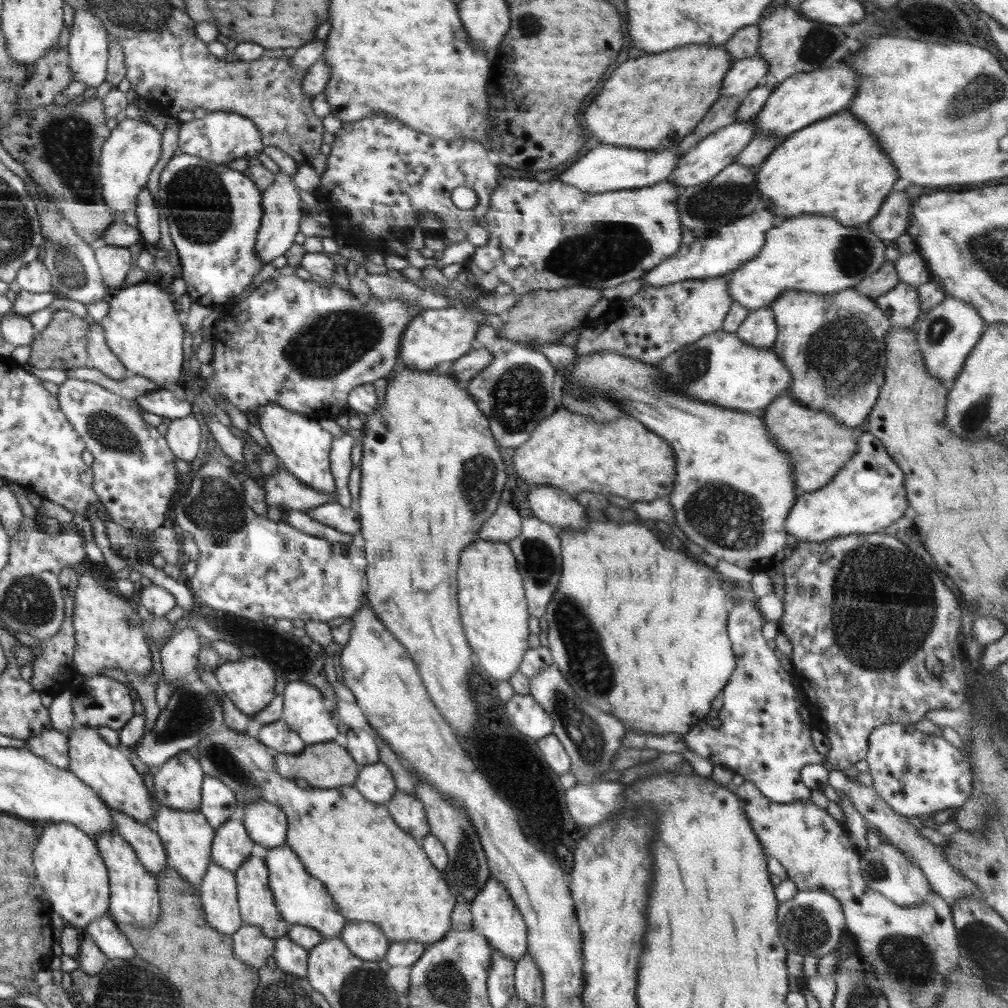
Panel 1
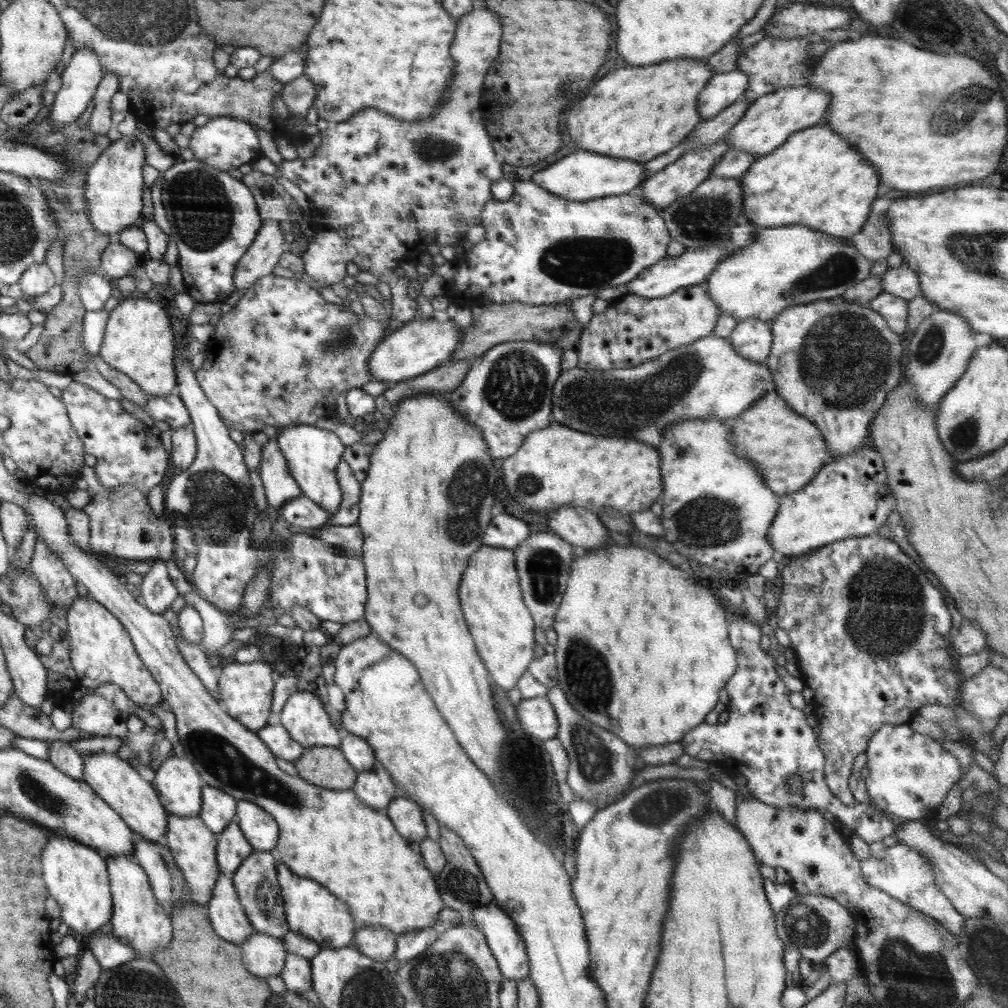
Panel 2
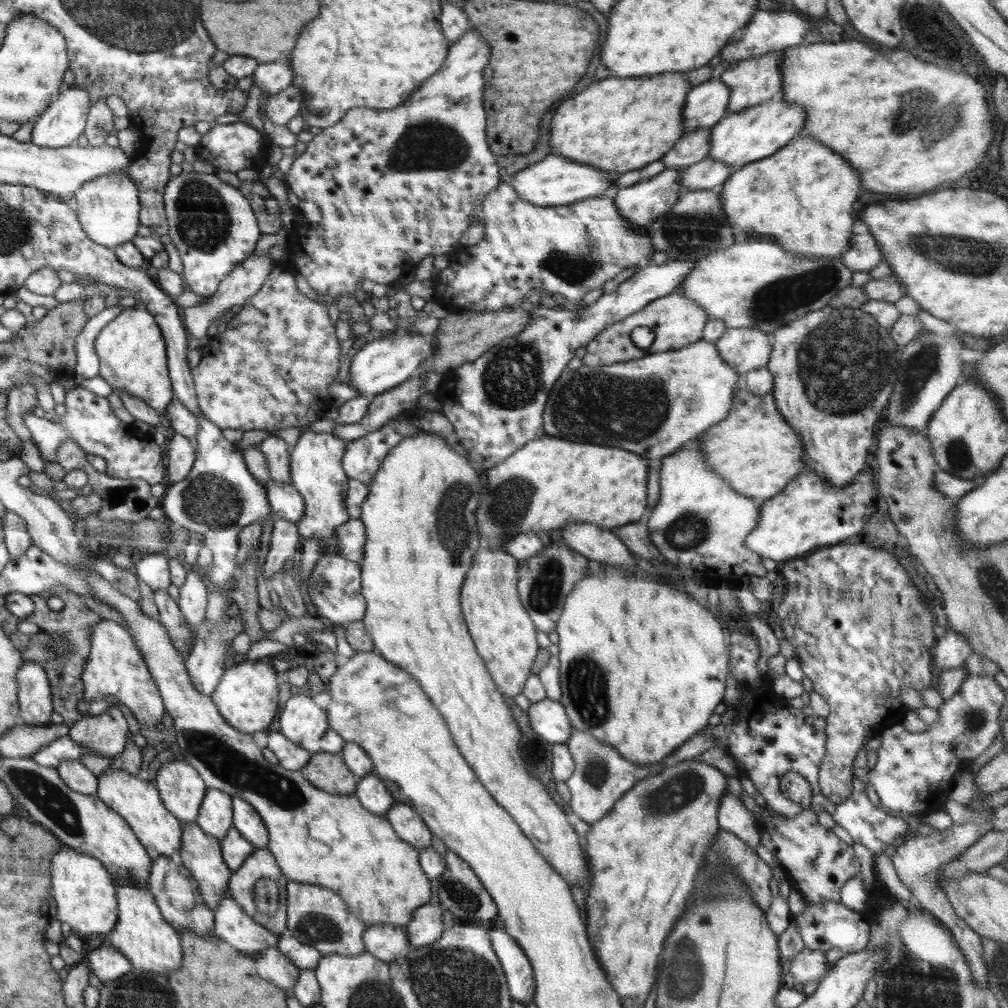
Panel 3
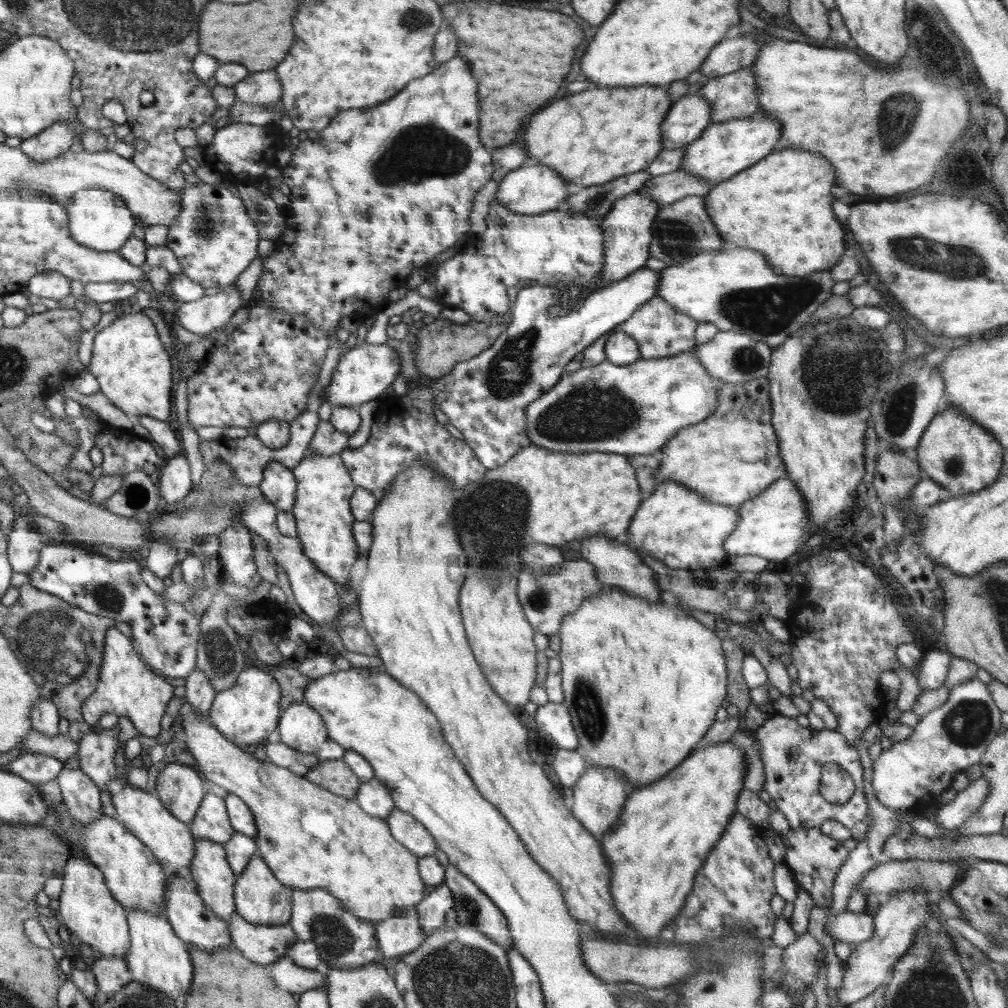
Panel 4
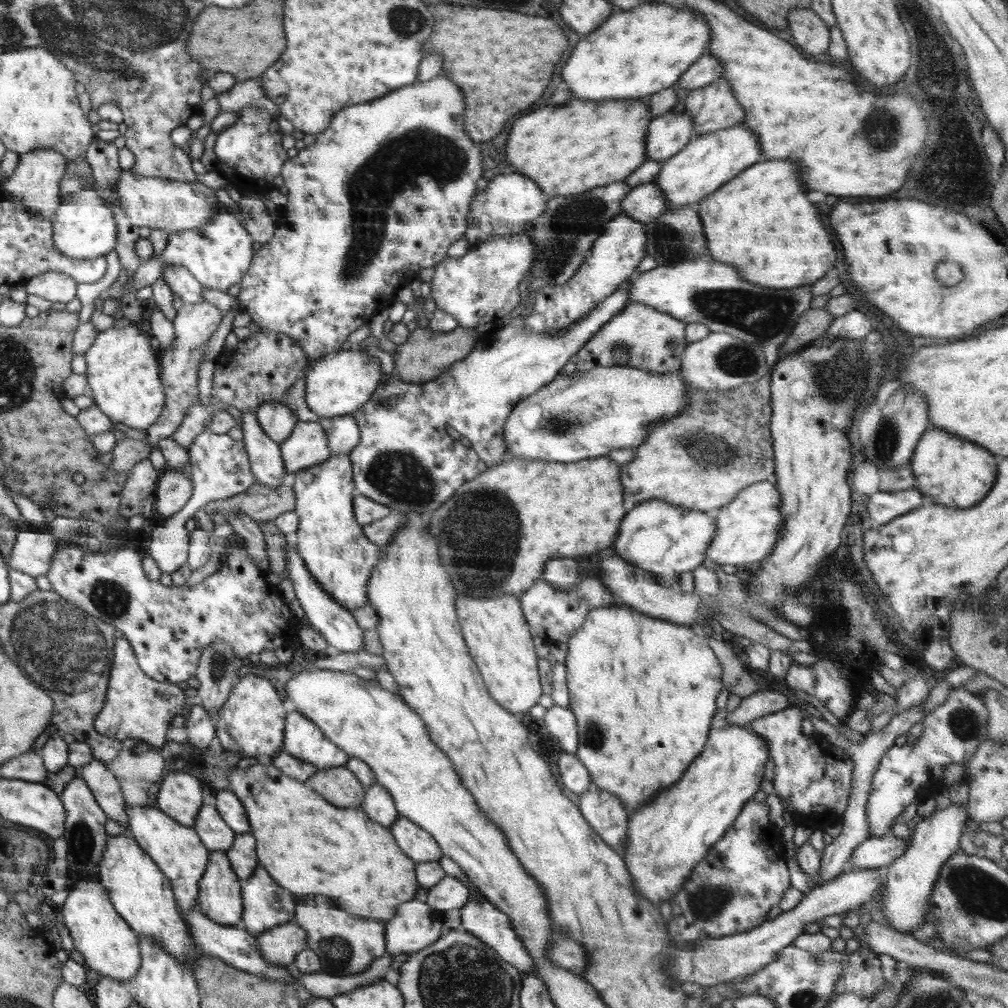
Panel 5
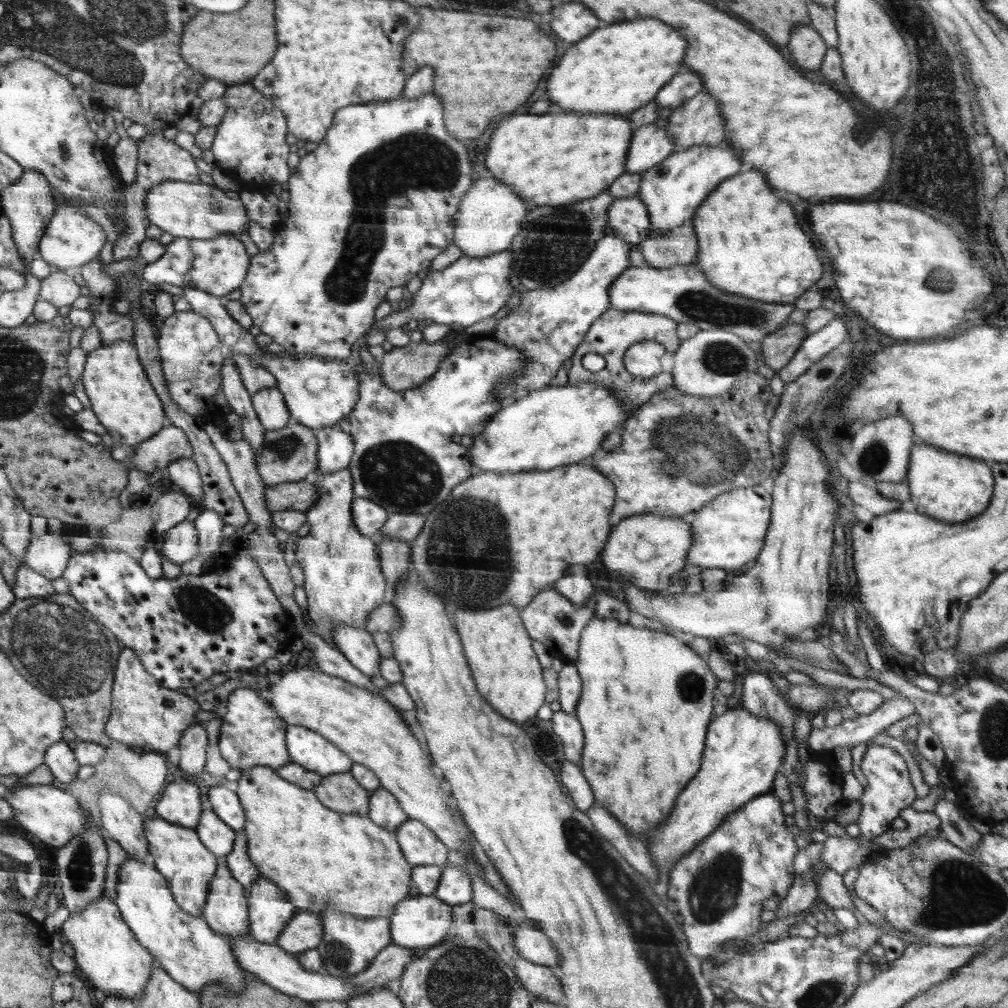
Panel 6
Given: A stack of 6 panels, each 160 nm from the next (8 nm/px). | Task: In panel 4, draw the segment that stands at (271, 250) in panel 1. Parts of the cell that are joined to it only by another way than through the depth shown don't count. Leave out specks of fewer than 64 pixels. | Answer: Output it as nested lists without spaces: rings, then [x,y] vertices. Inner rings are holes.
[[[238,279],[230,287],[219,288],[218,294],[181,303],[175,317],[190,333],[202,335],[220,331],[240,306]]]

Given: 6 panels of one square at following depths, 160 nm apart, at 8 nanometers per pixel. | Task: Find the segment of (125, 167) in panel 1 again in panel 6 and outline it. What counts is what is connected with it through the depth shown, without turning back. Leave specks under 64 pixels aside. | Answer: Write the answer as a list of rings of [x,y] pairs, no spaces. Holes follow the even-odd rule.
[[[59,202],[58,210],[55,211],[54,218],[48,224],[43,239],[40,240],[38,250],[40,256],[52,266],[52,269],[65,271],[73,266],[81,267],[99,256],[107,236],[101,226],[90,219],[88,211],[82,207]]]

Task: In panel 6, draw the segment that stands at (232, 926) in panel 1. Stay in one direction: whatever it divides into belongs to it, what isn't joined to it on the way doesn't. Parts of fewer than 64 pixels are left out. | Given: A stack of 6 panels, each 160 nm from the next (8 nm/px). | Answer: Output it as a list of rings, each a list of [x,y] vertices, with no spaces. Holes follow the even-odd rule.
[[[299,910],[295,919],[280,933],[276,945],[296,956],[301,952],[316,949],[322,940],[323,921],[320,920],[320,916],[310,911]]]

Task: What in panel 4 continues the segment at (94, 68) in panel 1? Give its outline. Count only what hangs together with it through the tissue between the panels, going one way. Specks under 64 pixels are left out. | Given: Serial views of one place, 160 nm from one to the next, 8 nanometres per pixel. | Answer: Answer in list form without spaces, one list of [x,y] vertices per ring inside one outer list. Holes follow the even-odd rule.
[[[57,122],[40,132],[39,135],[23,140],[19,148],[28,154],[28,157],[42,163],[42,161],[64,155],[78,138],[80,138],[80,134],[71,124]]]

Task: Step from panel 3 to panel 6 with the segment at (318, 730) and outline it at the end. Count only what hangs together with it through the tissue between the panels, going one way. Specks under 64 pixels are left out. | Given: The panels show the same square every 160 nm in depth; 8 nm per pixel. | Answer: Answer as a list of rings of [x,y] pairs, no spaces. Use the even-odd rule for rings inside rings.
[[[287,725],[286,741],[291,761],[323,778],[350,772],[354,766],[347,753],[310,728]]]

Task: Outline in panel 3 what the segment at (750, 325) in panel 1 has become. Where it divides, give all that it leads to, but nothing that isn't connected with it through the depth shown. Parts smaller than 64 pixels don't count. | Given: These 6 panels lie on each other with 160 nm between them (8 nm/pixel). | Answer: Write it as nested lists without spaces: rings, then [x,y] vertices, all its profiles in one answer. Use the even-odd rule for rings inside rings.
[[[730,328],[715,342],[719,357],[735,368],[742,377],[750,370],[765,367],[772,352],[772,336],[762,332],[759,328]]]

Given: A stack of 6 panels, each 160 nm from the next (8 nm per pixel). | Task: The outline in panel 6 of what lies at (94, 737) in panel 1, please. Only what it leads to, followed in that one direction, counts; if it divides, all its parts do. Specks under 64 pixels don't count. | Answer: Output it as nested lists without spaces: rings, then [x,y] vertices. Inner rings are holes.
[[[163,817],[145,818],[147,844],[150,846],[149,861],[167,877],[179,907],[194,917],[201,917],[207,904],[211,880],[218,870],[219,858],[199,839],[195,829],[172,824]]]

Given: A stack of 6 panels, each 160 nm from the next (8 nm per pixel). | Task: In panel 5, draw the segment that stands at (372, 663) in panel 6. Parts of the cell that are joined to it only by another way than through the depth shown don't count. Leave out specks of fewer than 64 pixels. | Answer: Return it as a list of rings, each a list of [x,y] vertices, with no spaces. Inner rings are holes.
[[[292,546],[286,547],[286,568],[289,571],[289,578],[294,582],[296,598],[299,600],[302,610],[305,612],[304,621],[311,625],[320,635],[324,637],[330,649],[342,652],[359,652],[362,651],[362,632],[363,628],[358,626],[353,614],[338,604],[327,592],[315,581],[315,578],[306,568],[302,557],[294,551]]]

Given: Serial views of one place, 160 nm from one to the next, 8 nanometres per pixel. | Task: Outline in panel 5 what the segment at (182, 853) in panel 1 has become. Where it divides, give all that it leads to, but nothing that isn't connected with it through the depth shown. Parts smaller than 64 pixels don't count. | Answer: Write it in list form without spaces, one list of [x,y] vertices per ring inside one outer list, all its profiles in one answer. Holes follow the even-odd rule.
[[[210,851],[210,862],[199,884],[202,914],[220,925],[240,925],[243,919],[242,882],[225,851]]]

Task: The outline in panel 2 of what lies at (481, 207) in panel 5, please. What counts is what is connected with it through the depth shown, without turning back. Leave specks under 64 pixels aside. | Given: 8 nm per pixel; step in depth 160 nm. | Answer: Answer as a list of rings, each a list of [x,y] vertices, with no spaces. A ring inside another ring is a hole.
[[[582,151],[564,156],[562,160],[544,168],[542,172],[536,172],[531,180],[536,186],[558,197],[570,201],[585,201],[634,191],[647,179],[644,173],[646,173],[644,163]]]

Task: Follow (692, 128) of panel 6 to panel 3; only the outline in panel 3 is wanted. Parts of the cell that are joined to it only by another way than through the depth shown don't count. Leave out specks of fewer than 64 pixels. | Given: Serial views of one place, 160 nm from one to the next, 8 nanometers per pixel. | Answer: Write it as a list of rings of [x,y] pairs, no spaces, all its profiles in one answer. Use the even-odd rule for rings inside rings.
[[[773,50],[768,54],[762,56],[754,56],[741,60],[737,64],[730,65],[721,74],[721,81],[728,84],[729,101],[727,104],[727,111],[729,114],[740,112],[746,108],[752,108],[757,104],[762,104],[770,100],[776,93],[781,92],[781,72],[779,72],[780,63],[783,61],[783,50]]]

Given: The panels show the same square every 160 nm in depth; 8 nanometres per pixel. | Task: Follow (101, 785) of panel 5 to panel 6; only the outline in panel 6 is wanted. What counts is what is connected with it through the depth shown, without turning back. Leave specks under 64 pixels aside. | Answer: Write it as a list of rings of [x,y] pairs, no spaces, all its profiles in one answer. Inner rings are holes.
[[[102,791],[98,804],[103,827],[112,840],[116,840],[129,858],[149,861],[150,846],[146,837],[146,816],[134,810],[117,792]]]

